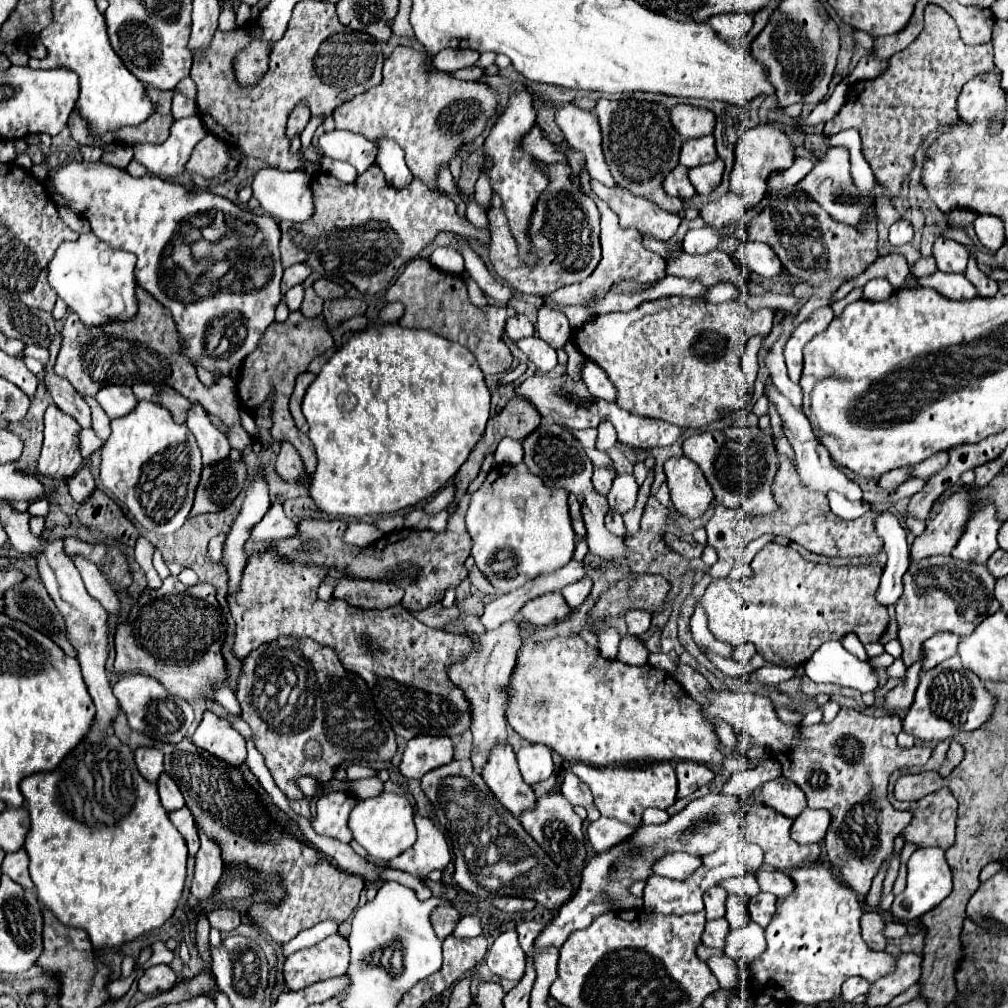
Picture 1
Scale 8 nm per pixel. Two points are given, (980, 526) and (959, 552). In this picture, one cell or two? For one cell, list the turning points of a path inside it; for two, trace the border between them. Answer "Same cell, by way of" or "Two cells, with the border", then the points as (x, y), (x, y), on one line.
Same cell, by way of (971, 536)

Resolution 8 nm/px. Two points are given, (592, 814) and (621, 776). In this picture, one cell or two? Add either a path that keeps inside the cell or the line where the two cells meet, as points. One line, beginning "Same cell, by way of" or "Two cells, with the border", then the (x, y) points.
Two cells, with the border (568, 768), (589, 786), (595, 805), (602, 816)

